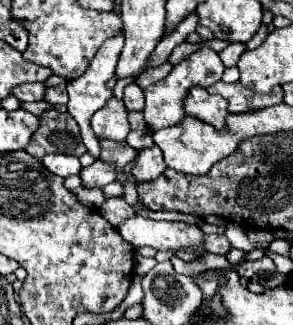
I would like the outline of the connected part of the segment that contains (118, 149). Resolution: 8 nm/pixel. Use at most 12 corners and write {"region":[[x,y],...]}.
{"region":[[103,143],[101,159],[119,167],[117,181],[125,183],[123,167],[135,157],[127,143]]}

